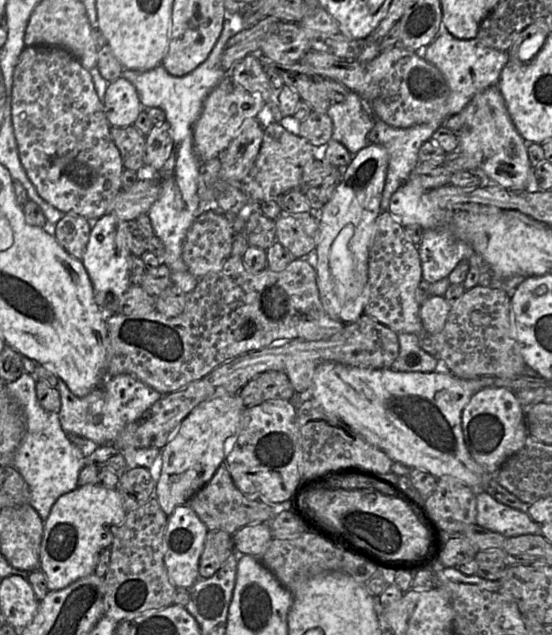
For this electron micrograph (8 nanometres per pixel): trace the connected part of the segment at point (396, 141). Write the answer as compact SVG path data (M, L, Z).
M382 120L375 121L375 125L367 137L368 143L382 145L387 150L389 156L387 176L380 203L381 211L388 211L393 193L409 179L411 171L418 164L419 148L424 142L431 140L431 136L441 125L443 125L443 121L430 121L408 128L396 128Z

